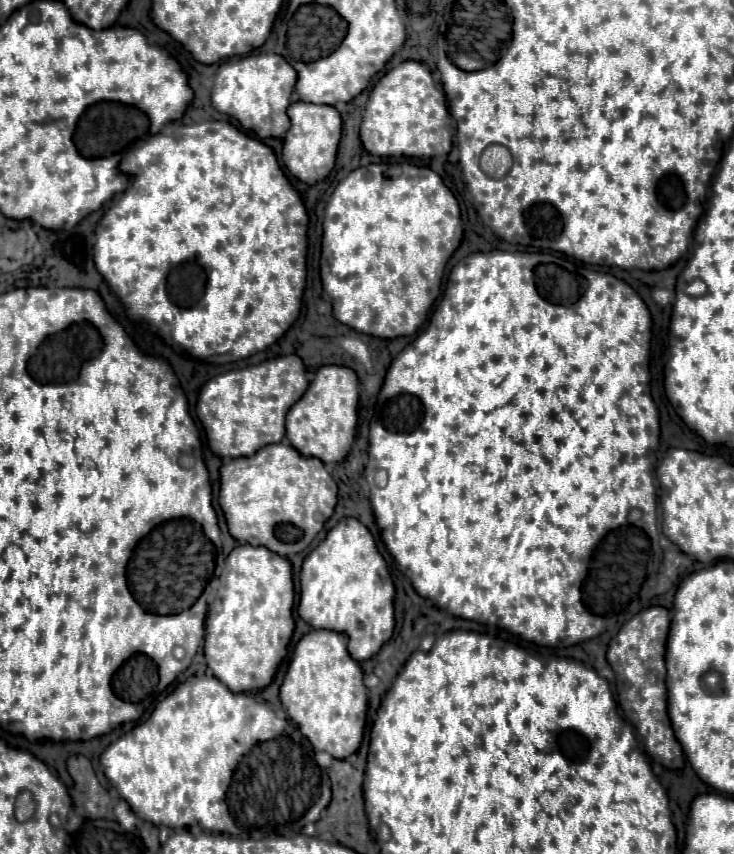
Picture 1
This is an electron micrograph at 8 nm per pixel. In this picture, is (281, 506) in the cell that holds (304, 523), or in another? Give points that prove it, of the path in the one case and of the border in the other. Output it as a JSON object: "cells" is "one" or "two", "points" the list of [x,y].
{"cells":"one","points":[[293,515]]}

